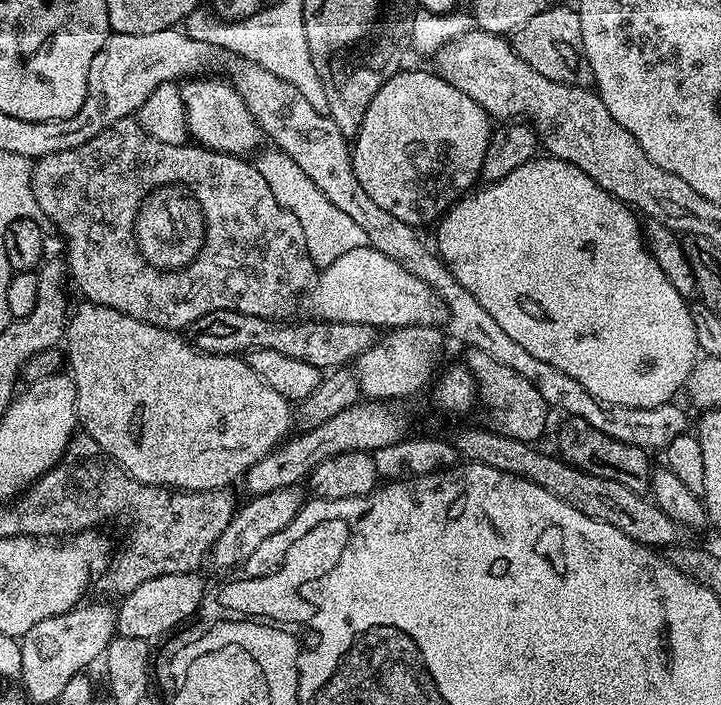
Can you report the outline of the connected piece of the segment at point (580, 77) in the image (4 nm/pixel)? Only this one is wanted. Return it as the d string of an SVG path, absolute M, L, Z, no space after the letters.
M553 6L534 14L530 22L526 22L511 37L512 49L538 74L545 78L557 80L563 84L573 84L579 88L592 88L596 79L590 70L590 58L586 58L586 50L582 46L582 22L580 13L575 7L559 8Z

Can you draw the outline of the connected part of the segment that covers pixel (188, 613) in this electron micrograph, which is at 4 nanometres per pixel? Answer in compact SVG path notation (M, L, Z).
M196 572L162 574L158 578L142 582L142 586L138 586L132 592L123 593L121 600L124 601L116 608L117 633L155 642L159 636L166 635L171 628L178 627L183 620L191 621L206 600L204 584L198 577Z

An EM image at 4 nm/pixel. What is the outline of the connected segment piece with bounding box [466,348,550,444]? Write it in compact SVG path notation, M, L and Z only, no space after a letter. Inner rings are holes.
M468 348L466 365L476 380L479 399L488 407L488 420L491 431L500 433L501 436L509 436L515 440L521 440L527 444L536 444L544 436L548 428L548 415L550 409L548 403L530 386L527 378L522 374L510 370L510 366L502 366L494 358L482 354L482 350Z

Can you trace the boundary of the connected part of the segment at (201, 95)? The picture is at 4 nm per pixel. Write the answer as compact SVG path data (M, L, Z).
M192 78L181 87L180 93L186 106L188 134L197 145L242 157L252 154L248 152L255 153L261 147L262 129L250 114L242 94L238 94L238 90L227 79Z

